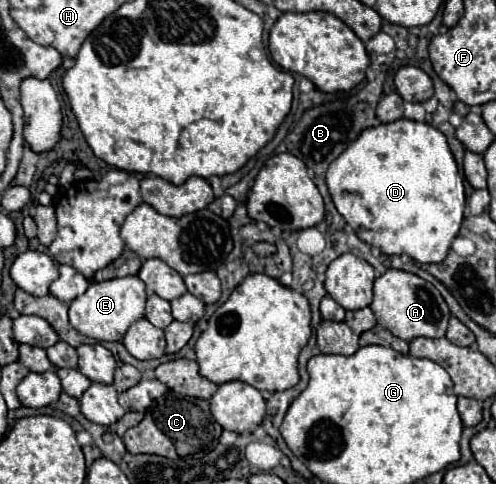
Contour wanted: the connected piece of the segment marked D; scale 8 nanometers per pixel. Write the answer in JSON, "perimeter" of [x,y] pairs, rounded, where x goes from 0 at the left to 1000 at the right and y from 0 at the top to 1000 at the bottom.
{"perimeter":[[[800,246],[780,258],[736,267],[659,349],[659,386],[679,436],[708,457],[720,490],[776,527],[825,527],[841,543],[889,543],[925,481],[938,432],[933,366],[925,362],[901,287],[865,254]]]}

